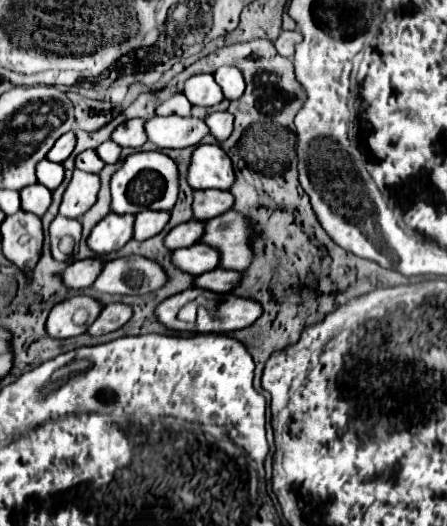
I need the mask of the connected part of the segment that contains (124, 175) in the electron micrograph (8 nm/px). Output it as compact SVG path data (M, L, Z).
M138 151L126 157L122 167L112 175L112 211L114 213L140 213L142 209L170 211L178 199L178 167L160 151Z

